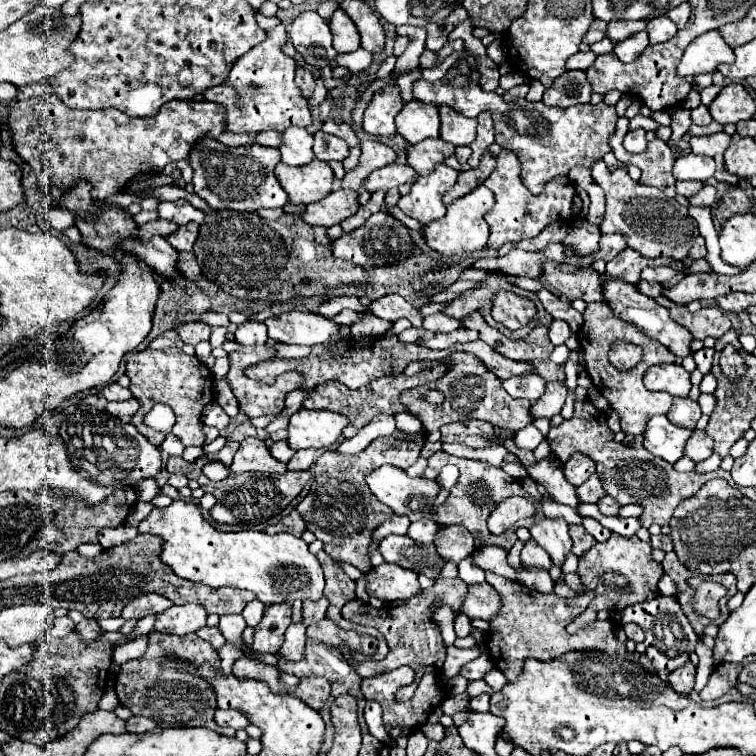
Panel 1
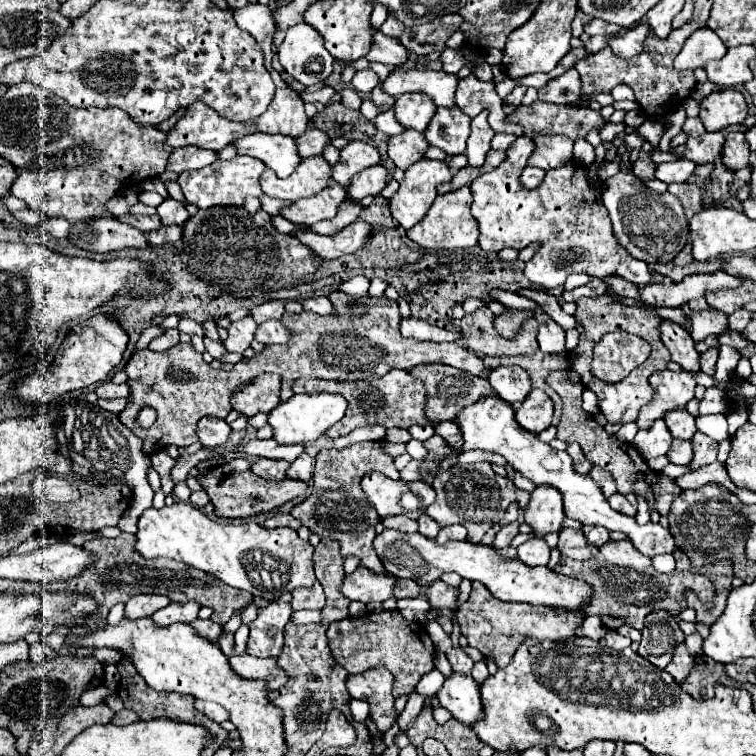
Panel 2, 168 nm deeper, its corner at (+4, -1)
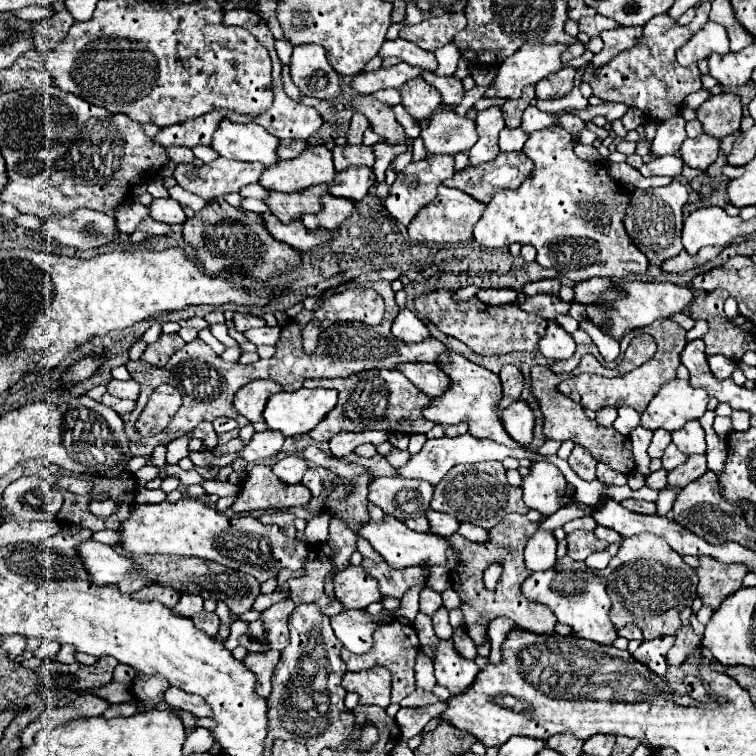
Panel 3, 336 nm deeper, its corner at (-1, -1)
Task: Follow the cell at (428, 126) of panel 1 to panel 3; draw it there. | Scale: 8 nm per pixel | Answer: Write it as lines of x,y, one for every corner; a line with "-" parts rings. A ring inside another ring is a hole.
422,77
406,81
406,85
402,85
402,105
404,109
418,121
426,119
430,113
434,113
440,103
440,91
432,85
428,85

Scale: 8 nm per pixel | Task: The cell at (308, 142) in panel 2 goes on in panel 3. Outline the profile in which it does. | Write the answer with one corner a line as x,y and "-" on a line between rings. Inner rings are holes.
284,139
284,141
280,141
276,153
278,153
278,159
280,159
280,161
286,161
286,159
294,159
294,157
298,157
298,155
302,153
304,147
308,147
306,141
300,141
300,139
292,139
292,141
288,141
288,139

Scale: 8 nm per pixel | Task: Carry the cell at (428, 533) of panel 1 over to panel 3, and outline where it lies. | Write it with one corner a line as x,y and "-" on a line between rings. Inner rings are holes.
428,511
426,513
428,521
430,521
430,533
442,535
442,537
450,537
458,531
460,523
456,517
448,515
448,513
438,513
438,511

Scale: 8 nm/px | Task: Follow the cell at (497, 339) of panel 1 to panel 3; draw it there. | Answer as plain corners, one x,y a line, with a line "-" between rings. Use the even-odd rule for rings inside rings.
440,289
434,293
424,293
414,297
416,311
432,321
442,333
456,337
458,341
466,343
478,355
504,355
512,351
534,351
540,337
544,337
548,321
536,314
524,313
516,305
504,307
490,307
484,305
480,299
470,301
454,301
452,291

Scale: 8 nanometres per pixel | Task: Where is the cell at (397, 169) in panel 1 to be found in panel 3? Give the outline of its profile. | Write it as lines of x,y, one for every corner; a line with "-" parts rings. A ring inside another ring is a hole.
352,165
336,173
334,181
328,187
328,193
334,197
350,199
350,201
360,201
368,193
372,183
374,183
372,169

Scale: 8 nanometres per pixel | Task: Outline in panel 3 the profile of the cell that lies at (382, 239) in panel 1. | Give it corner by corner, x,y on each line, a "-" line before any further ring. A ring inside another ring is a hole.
260,213
260,217
264,219
266,231
276,241
282,241
282,243
286,243
286,245
290,245
290,247
294,247
298,251
316,249
320,243
332,239
330,231
306,231
300,219
292,219
290,223
280,223
270,213

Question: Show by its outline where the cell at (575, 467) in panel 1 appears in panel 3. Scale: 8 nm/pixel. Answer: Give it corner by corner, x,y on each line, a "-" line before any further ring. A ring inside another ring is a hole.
576,445
572,455
568,457
568,463
574,469
574,473
578,477
582,477
584,481
594,481
596,479
596,459
584,447

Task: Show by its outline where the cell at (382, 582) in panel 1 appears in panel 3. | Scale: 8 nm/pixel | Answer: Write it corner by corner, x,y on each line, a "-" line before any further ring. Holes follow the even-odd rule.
350,565
334,575
334,595
344,609
366,609
382,597
376,579
364,573
360,565

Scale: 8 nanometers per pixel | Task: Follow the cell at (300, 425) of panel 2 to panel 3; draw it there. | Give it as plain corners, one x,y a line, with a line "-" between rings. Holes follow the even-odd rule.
298,389
298,391
280,391
268,399
268,405
264,407
264,421
270,429
280,431
284,437
304,435
312,427
316,427
324,415
336,405
338,393
334,389

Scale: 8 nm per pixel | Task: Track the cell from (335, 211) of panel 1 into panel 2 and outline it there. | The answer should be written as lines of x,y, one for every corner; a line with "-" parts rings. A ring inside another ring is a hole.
331,183
327,189
319,191
315,197
309,197
293,203
291,207
285,207
281,215
295,225
313,225
323,219
333,219
343,201
345,201
345,189
341,185

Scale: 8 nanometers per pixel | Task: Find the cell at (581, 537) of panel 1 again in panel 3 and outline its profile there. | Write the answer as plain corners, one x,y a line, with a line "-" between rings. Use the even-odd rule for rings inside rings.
574,531
568,535
568,557
576,561
584,561
590,553
606,549
606,541
600,541
594,537
594,533
586,531

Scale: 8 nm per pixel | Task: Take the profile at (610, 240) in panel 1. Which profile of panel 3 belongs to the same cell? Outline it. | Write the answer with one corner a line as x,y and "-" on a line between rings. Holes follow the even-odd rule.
548,127
548,129
540,129
540,131
530,133
530,137
528,137
528,141
526,141
526,145
524,145
524,153
536,163
532,177
530,177
520,189
516,189
516,191
504,189
504,191
500,191
500,193
496,193
496,197
486,205
484,215
480,217
480,221
478,221
476,227
474,227
474,239
476,239
482,247
488,247
488,249
494,249
494,247
496,247
496,249
508,247
510,243
520,243
520,245
530,243
530,245
536,247
536,261
538,261
542,267
546,267
546,269
556,269
560,275
564,275
564,277
568,277
568,279
572,279
572,281
576,281
576,283
578,283
578,281
586,281
586,279
590,279
590,277
628,279
628,277
644,275
646,269
648,269
648,259
644,257
644,253
642,253
636,245
632,245
632,239
630,239
630,235
628,235
626,229
624,229
624,215
626,215
626,207
628,207
628,201
630,201
630,189
624,187
624,185
620,185
620,183
616,183
616,181
608,175
606,165
588,163
588,161
578,159
576,153
574,153
572,137
570,137
570,133
568,133
566,129
562,129
562,127

